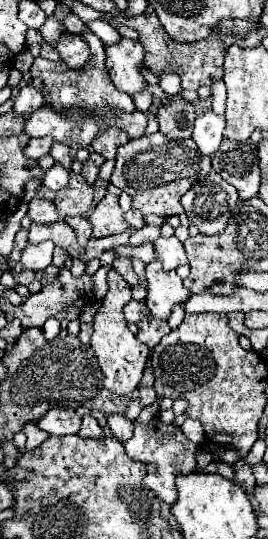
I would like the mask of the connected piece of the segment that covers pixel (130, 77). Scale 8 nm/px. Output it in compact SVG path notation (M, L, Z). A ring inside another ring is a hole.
M121 38L119 44L107 46L105 52L107 52L107 70L117 90L135 96L147 88L147 82L141 74L145 52L137 40Z

